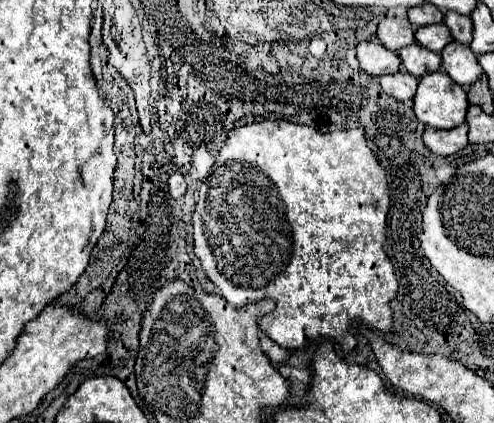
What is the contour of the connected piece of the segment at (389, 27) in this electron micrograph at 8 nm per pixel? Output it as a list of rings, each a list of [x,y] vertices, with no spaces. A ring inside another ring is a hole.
[[[385,17],[377,27],[377,39],[391,51],[415,43],[415,31],[405,17]]]

